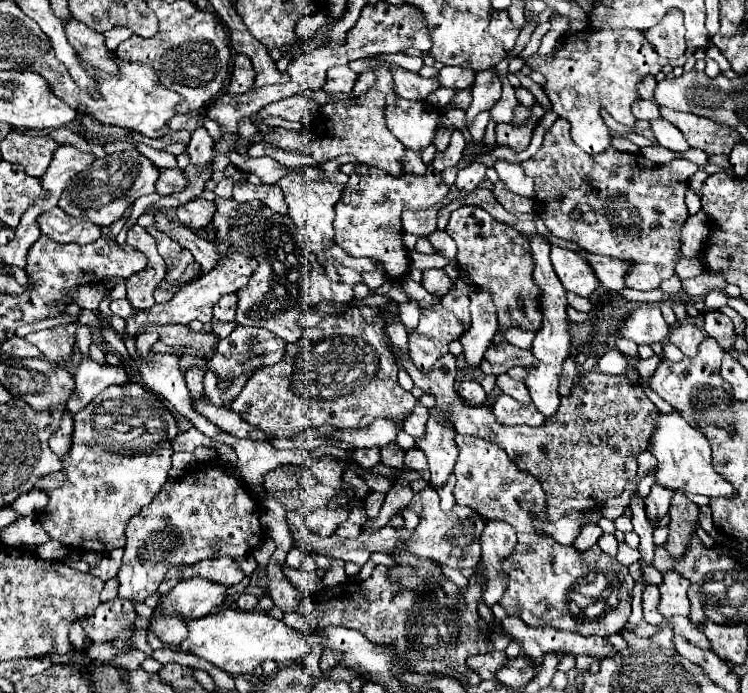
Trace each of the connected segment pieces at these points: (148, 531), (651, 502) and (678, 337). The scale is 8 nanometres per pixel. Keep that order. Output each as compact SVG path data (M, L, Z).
M206 464L192 466L188 474L176 482L166 482L158 496L130 520L118 572L118 598L144 600L156 592L156 586L170 566L194 564L204 558L244 556L250 554L262 538L260 506L246 486L222 468L210 468Z
M654 484L650 494L644 498L644 506L646 506L646 516L652 522L652 526L656 524L656 520L660 516L664 516L670 508L670 500L676 496L676 492L672 488L662 488L660 484Z
M682 322L678 328L672 330L670 334L670 342L680 348L684 352L684 356L688 358L694 358L696 352L698 352L698 344L706 338L706 334L694 326L692 322Z

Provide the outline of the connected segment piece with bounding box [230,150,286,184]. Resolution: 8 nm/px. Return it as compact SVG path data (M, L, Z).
M234 150L230 152L230 162L242 170L250 170L254 172L258 178L262 178L262 182L266 184L274 184L276 180L280 180L286 170L276 162L272 160L270 156L262 156L262 158L242 158L238 156Z

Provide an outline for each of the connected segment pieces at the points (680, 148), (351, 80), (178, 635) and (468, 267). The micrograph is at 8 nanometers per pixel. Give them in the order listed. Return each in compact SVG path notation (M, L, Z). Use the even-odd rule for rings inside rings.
M650 120L650 128L654 132L654 138L660 146L668 148L668 150L674 150L674 152L686 152L690 146L688 142L684 140L682 132L678 132L678 128L674 128L668 120Z
M336 66L330 68L330 72L326 74L326 92L352 92L354 84L358 82L358 74L352 72L348 66Z
M154 616L150 630L166 644L172 648L178 648L182 640L186 638L186 622L182 622L176 616Z
M466 204L450 214L446 232L452 236L452 240L458 246L456 262L460 270L464 270L468 282L474 288L486 288L486 292L494 296L494 306L498 308L500 328L492 344L508 342L504 338L504 332L508 328L536 332L540 328L540 318L542 318L542 314L538 312L538 304L536 304L536 296L540 290L532 280L534 264L530 258L528 242L520 236L520 232L496 222L480 206L466 206ZM518 300L524 300L524 308L518 308Z

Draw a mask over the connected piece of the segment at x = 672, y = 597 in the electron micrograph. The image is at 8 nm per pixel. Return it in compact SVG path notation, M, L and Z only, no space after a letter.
M666 572L660 584L660 604L658 610L664 618L670 616L688 616L690 614L690 600L688 600L690 580L686 580L678 572Z

